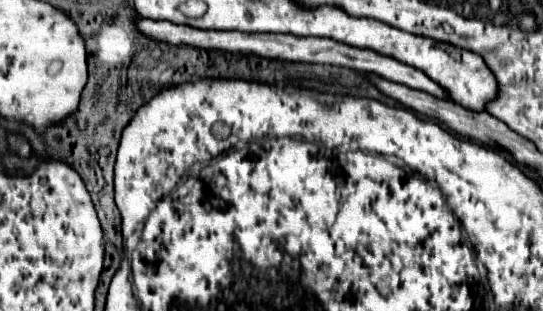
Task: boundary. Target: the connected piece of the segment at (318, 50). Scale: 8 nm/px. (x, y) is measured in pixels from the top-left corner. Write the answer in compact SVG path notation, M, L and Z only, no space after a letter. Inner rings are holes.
M138 18L136 28L142 36L154 40L154 42L164 42L172 46L192 46L192 48L202 48L202 50L222 50L222 52L238 52L238 54L256 54L262 58L274 58L274 60L290 60L290 62L310 62L310 64L334 64L334 66L344 66L352 68L358 72L374 72L386 80L404 84L414 90L422 90L432 94L434 98L440 100L450 100L448 90L444 90L440 84L436 84L432 78L428 78L422 70L416 70L412 66L406 66L390 56L376 54L374 50L366 48L354 48L346 46L336 40L326 40L326 38L300 38L292 34L246 34L246 32L222 32L222 30L200 30L200 28L190 28L190 26L180 26L172 22L156 22L156 20L146 20Z

